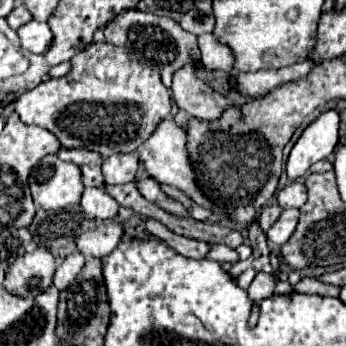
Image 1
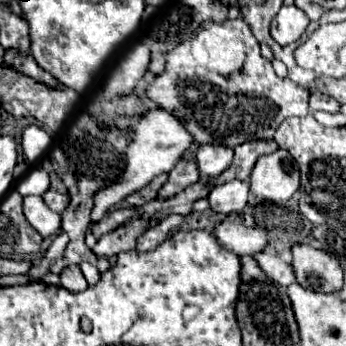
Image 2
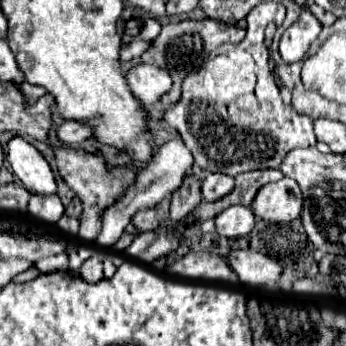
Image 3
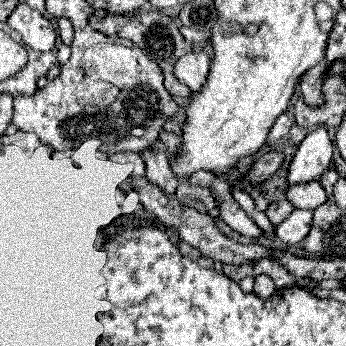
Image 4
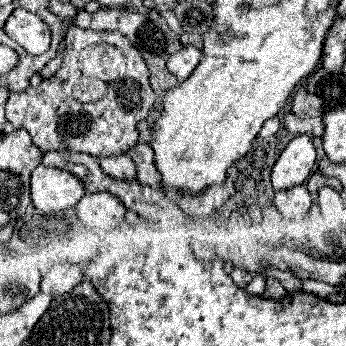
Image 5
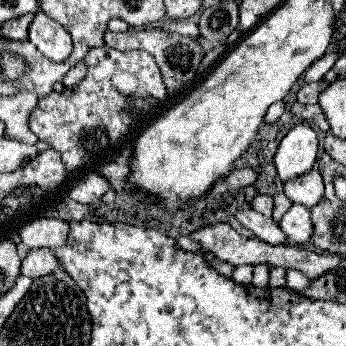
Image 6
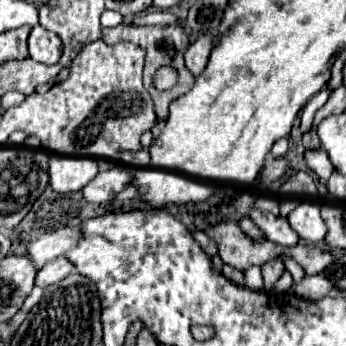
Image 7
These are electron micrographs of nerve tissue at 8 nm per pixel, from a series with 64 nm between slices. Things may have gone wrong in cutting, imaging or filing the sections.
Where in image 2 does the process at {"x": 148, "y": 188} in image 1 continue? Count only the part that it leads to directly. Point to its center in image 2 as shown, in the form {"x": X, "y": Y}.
{"x": 184, "y": 174}

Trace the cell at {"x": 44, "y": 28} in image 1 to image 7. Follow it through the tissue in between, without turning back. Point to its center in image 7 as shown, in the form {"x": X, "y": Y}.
{"x": 45, "y": 48}

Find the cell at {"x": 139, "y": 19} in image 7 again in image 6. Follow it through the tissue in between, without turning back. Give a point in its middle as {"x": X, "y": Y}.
{"x": 188, "y": 28}

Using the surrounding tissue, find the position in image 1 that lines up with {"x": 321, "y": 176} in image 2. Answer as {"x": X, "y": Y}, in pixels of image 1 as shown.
{"x": 12, "y": 183}

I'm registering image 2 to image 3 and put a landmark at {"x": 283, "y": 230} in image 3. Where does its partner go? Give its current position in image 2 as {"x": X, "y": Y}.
{"x": 277, "y": 207}

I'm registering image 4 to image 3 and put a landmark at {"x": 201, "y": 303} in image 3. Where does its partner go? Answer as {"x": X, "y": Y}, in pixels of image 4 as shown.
{"x": 146, "y": 321}

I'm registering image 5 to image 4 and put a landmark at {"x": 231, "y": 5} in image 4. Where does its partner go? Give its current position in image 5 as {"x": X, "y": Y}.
{"x": 225, "y": 13}

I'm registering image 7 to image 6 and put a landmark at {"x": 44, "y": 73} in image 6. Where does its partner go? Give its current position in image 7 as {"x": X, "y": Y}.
{"x": 36, "y": 79}

